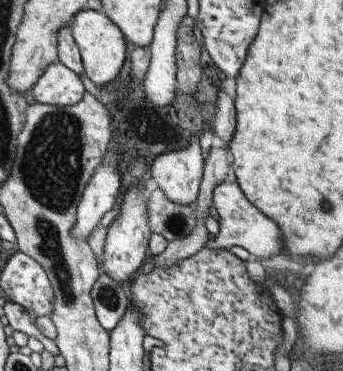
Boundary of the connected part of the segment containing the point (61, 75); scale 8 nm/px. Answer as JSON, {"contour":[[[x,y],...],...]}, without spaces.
{"contour":[[[55,62],[44,69],[44,75],[33,86],[32,101],[49,106],[75,105],[85,93],[77,72],[61,62]]]}

